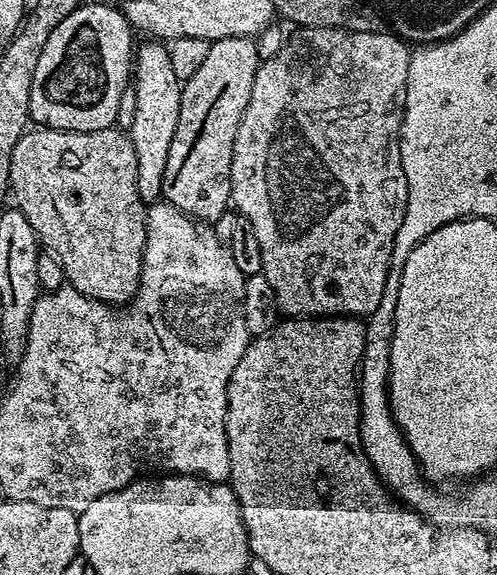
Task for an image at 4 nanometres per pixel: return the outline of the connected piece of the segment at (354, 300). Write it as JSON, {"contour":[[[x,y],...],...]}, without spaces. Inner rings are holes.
{"contour":[[[305,26],[294,32],[296,34],[288,37],[277,56],[262,59],[259,63],[259,71],[253,80],[253,92],[249,92],[249,104],[245,108],[245,116],[241,116],[237,140],[233,144],[231,201],[234,209],[239,209],[238,213],[247,218],[249,224],[253,224],[253,232],[257,232],[257,241],[261,243],[262,274],[269,280],[269,288],[273,288],[280,315],[288,319],[304,316],[370,316],[377,304],[381,304],[381,292],[385,292],[387,274],[393,269],[393,259],[397,254],[395,237],[407,207],[407,181],[405,168],[401,164],[399,129],[403,127],[412,51],[408,43],[395,34],[389,38],[374,36],[373,28],[348,30],[338,26]],[[319,48],[333,48],[337,54],[319,54]]]}

